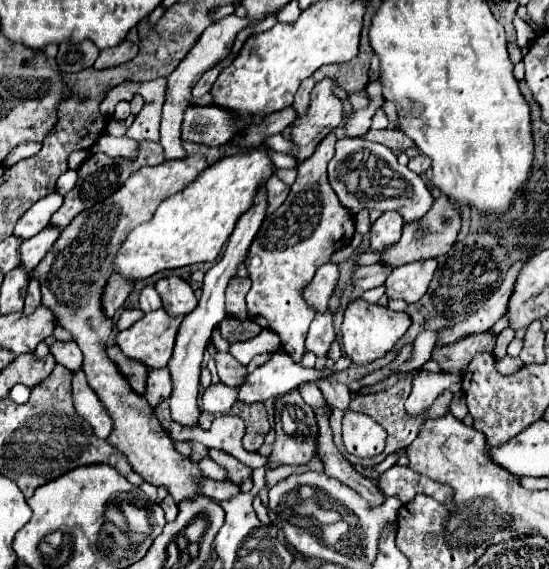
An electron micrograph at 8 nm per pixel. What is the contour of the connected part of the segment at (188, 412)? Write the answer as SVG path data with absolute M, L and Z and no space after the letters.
M265 186L259 190L253 208L243 214L235 226L235 232L229 238L229 244L225 248L225 254L219 262L215 262L209 272L205 274L203 280L203 290L201 290L201 300L197 304L197 308L187 314L187 318L181 322L179 326L179 334L177 334L177 342L175 342L175 350L173 350L173 358L167 364L171 370L171 378L173 378L173 392L169 398L171 404L171 418L179 424L185 426L195 426L199 420L199 406L197 406L197 394L199 394L199 370L201 370L201 360L203 360L203 352L207 348L207 342L211 338L213 328L227 316L225 314L225 288L229 284L229 280L237 274L237 268L245 262L247 254L249 254L249 246L255 238L255 234L259 232L259 226L265 218L265 208L267 208L267 194L265 194Z

